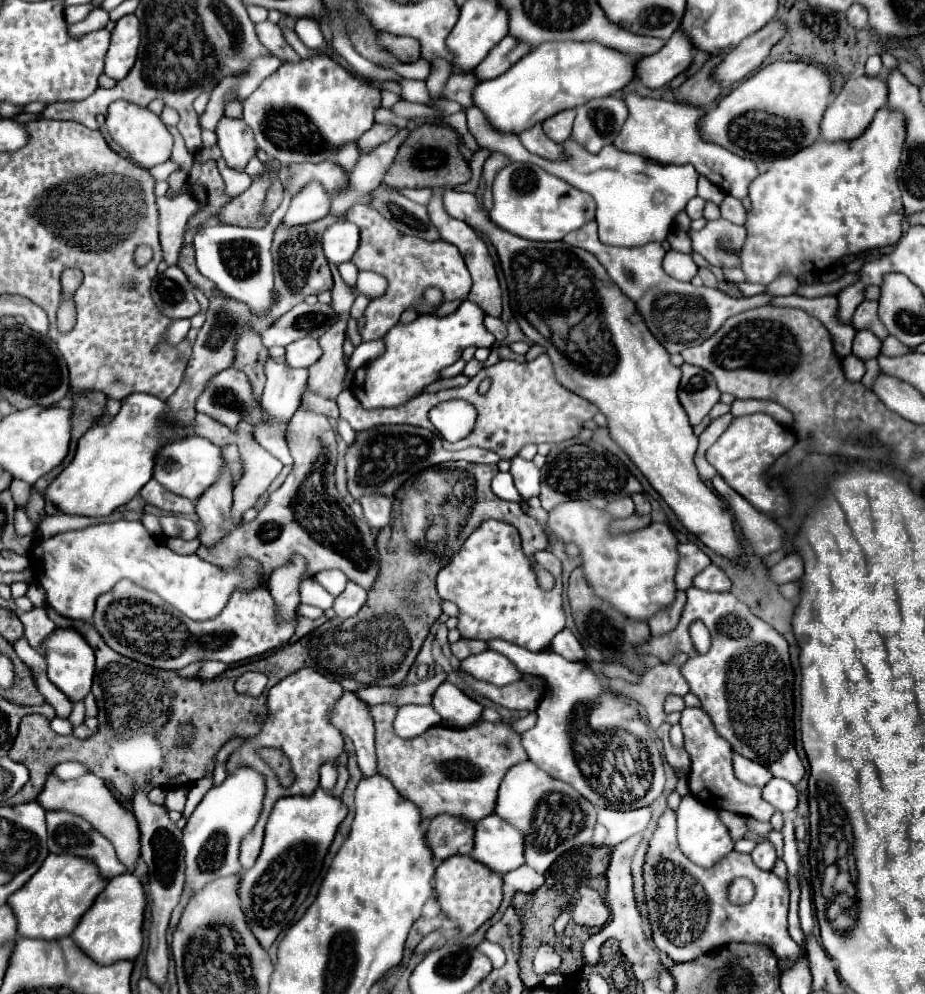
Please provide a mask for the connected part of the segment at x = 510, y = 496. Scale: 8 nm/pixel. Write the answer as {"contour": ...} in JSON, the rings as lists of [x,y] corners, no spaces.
{"contour":[[[499,472],[493,478],[493,492],[495,492],[495,496],[499,496],[503,500],[519,502],[519,496],[517,496],[517,490],[513,486],[513,478],[511,478],[509,472]]]}

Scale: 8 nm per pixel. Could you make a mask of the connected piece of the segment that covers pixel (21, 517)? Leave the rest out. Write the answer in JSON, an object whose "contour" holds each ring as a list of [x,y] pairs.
{"contour":[[[17,508],[17,512],[15,512],[15,530],[17,530],[17,536],[25,536],[25,534],[37,530],[35,524],[29,522],[29,518],[25,516],[23,508]]]}

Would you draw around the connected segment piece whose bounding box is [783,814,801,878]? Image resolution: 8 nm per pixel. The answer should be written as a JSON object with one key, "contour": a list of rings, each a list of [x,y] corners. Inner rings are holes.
{"contour":[[[793,814],[785,816],[785,828],[783,828],[783,836],[785,836],[785,854],[783,860],[789,868],[791,874],[795,874],[799,878],[799,870],[801,870],[801,858],[797,852],[797,844],[795,844],[795,834],[793,834]]]}

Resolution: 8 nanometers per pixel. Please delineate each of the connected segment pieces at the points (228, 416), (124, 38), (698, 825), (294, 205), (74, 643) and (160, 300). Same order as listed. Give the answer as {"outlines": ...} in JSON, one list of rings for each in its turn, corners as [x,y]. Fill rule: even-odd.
{"outlines":[[[[227,368],[223,372],[219,372],[203,390],[203,394],[197,398],[197,412],[203,412],[207,416],[211,416],[213,420],[229,426],[231,430],[235,430],[235,426],[243,420],[247,424],[251,424],[253,428],[259,426],[265,420],[265,410],[261,406],[261,402],[255,398],[253,394],[253,386],[247,380],[247,376],[241,370],[235,368]]],[[[135,14],[123,16],[111,36],[111,46],[105,56],[105,74],[115,80],[123,80],[135,64],[139,48],[139,20]]],[[[685,796],[677,808],[677,842],[681,852],[695,864],[703,868],[711,868],[715,862],[725,858],[735,846],[735,842],[729,836],[729,830],[721,822],[717,810],[701,804],[693,796]]],[[[319,182],[305,186],[297,198],[291,200],[291,206],[281,222],[281,226],[305,226],[317,222],[329,214],[329,196]]],[[[57,628],[41,642],[43,658],[47,662],[47,678],[71,700],[79,702],[91,692],[93,672],[95,672],[95,654],[89,642],[73,628]]],[[[169,266],[163,274],[155,276],[151,296],[161,314],[171,320],[193,318],[199,314],[199,302],[193,294],[193,286],[179,266]]]]}

